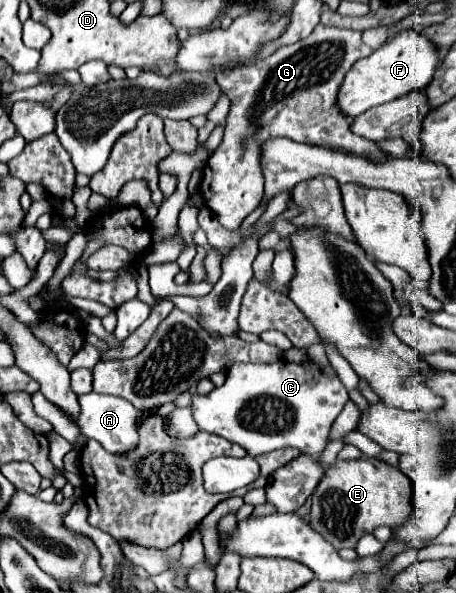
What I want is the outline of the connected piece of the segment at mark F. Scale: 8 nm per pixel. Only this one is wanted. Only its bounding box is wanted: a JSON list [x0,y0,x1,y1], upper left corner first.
[337,29,439,117]

